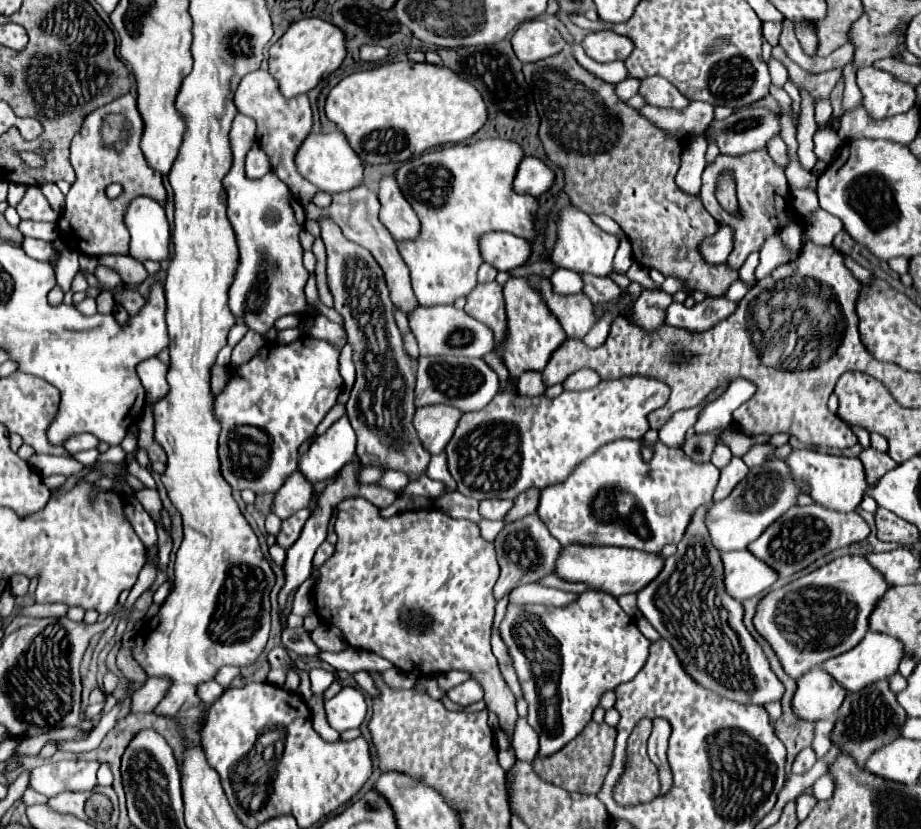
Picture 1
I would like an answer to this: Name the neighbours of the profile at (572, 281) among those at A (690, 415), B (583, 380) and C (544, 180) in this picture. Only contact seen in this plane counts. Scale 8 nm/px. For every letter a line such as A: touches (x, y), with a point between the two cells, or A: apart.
A: apart
B: apart
C: apart

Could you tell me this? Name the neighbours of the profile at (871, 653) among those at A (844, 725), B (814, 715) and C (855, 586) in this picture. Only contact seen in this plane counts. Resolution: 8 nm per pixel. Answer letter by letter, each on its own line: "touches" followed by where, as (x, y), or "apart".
A: touches (868, 685)
B: touches (833, 679)
C: touches (844, 651)

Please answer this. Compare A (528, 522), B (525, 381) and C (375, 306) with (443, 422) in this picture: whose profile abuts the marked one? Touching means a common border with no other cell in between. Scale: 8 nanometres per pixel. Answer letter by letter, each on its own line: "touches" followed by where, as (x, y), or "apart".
A: apart
B: apart
C: touches (417, 434)

